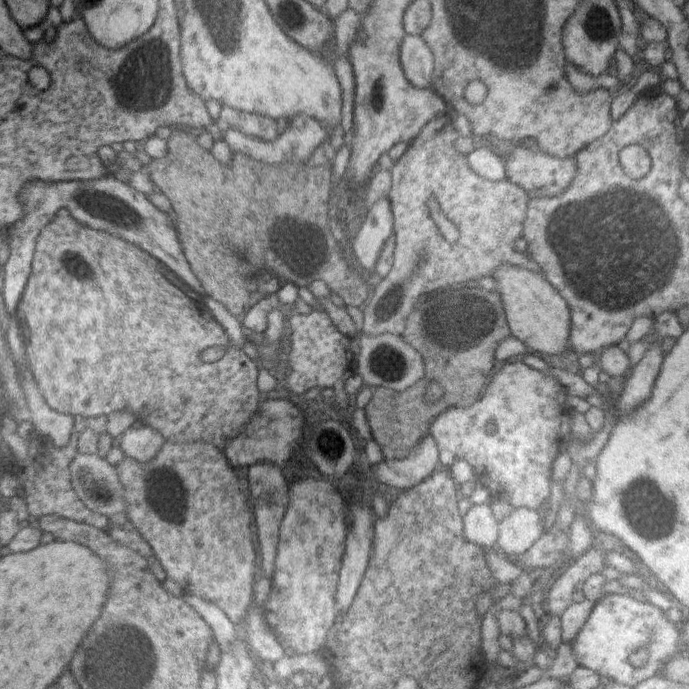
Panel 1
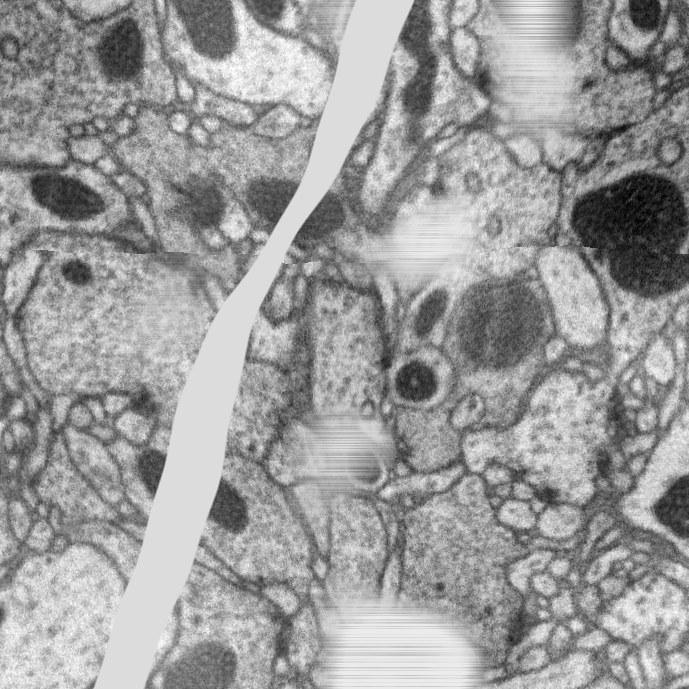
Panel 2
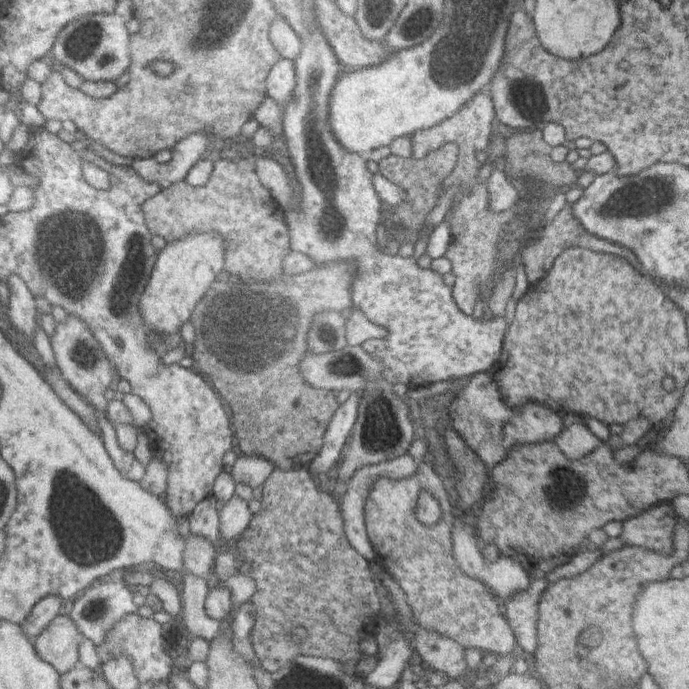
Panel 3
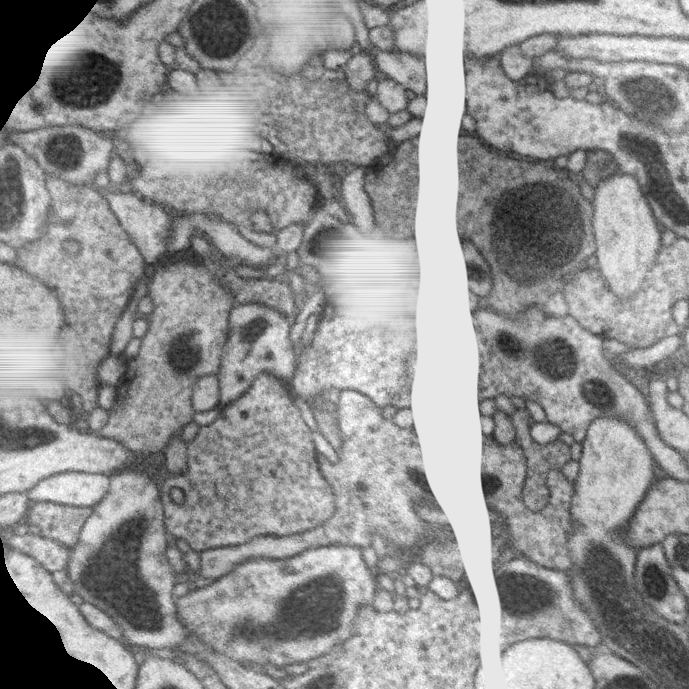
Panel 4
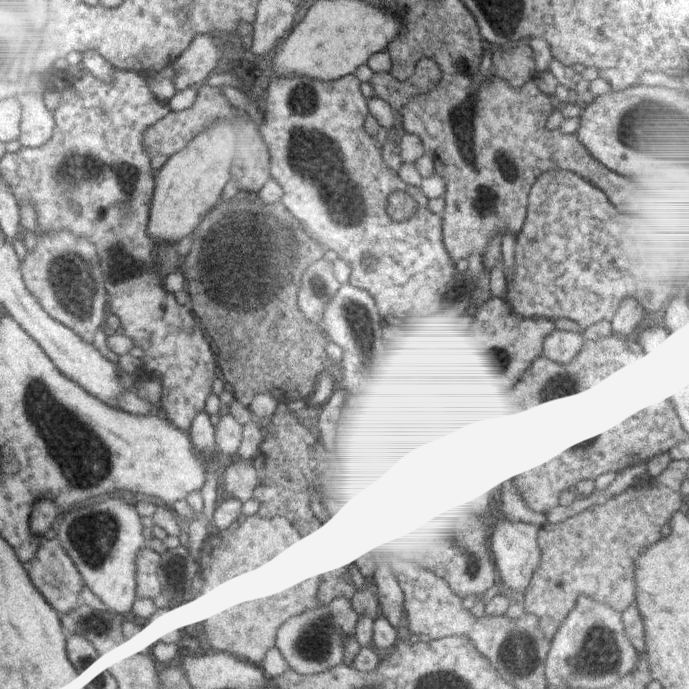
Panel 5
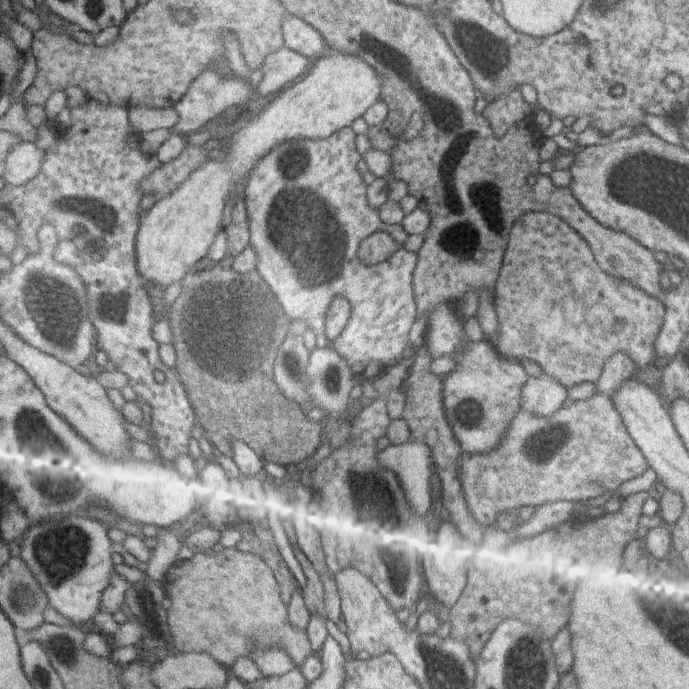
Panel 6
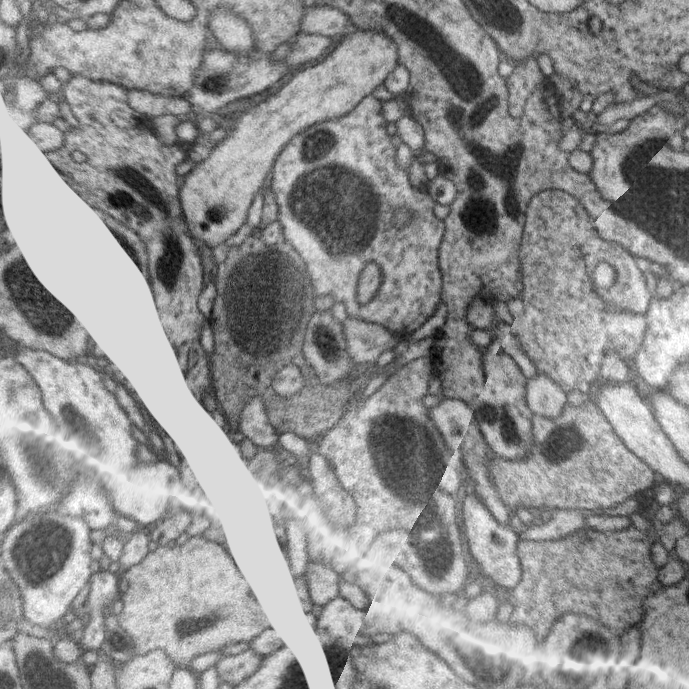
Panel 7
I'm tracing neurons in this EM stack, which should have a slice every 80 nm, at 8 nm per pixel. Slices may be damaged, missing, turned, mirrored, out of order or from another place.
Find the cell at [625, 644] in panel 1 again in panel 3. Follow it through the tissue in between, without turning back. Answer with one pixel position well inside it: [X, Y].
[141, 641]

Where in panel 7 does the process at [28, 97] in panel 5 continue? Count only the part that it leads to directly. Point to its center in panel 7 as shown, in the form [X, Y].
[44, 139]

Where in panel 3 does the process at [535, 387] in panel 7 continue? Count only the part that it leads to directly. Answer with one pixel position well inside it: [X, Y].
[576, 440]

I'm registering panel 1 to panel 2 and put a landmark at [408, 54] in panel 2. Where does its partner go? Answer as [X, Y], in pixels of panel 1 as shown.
[367, 58]

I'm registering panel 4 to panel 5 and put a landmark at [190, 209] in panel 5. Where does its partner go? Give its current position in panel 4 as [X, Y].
[611, 231]

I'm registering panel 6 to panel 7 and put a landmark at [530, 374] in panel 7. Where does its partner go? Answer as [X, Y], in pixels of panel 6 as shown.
[525, 366]

